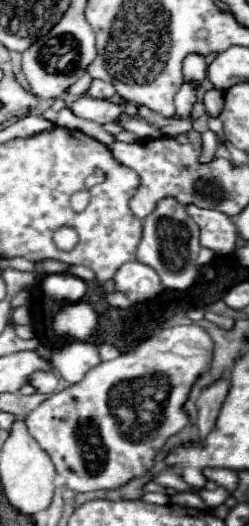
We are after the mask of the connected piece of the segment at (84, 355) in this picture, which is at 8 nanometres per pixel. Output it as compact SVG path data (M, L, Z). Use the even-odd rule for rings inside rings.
M67 342L53 350L51 364L61 372L61 376L75 384L85 378L85 374L101 362L97 346L91 342Z

